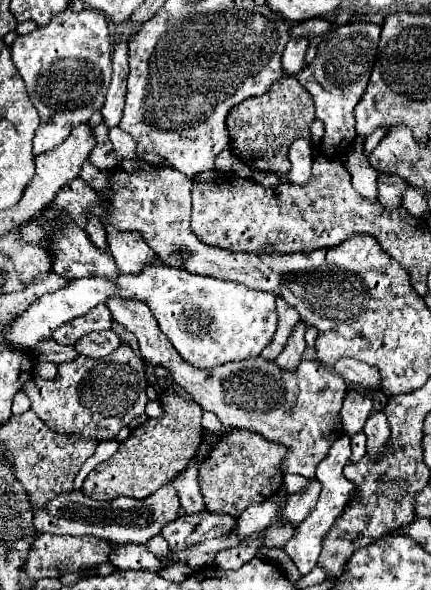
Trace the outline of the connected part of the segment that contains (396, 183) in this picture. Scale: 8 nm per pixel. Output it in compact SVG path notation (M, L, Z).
M378 175L378 201L384 207L398 207L402 193L406 189L412 189L408 183L402 183L402 179L394 179L394 175Z

